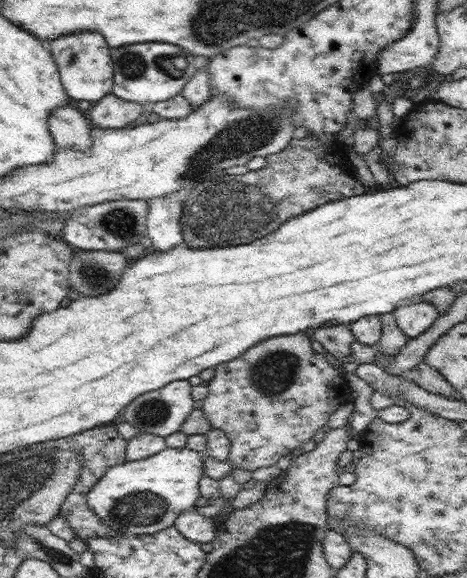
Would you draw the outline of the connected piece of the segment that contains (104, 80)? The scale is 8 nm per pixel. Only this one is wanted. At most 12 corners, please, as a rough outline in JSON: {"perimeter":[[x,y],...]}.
{"perimeter":[[101,33],[57,37],[50,50],[75,103],[112,93]]}

